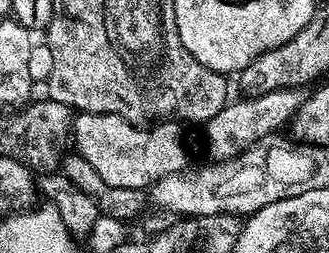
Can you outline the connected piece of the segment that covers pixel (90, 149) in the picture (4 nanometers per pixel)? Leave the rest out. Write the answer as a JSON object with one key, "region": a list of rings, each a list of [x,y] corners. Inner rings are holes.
{"region":[[[92,111],[78,112],[70,124],[71,143],[76,154],[94,167],[101,179],[111,187],[144,190],[167,175],[180,174],[187,166],[187,151],[183,141],[182,124],[162,120],[142,127],[128,123],[111,125],[113,117]]]}

